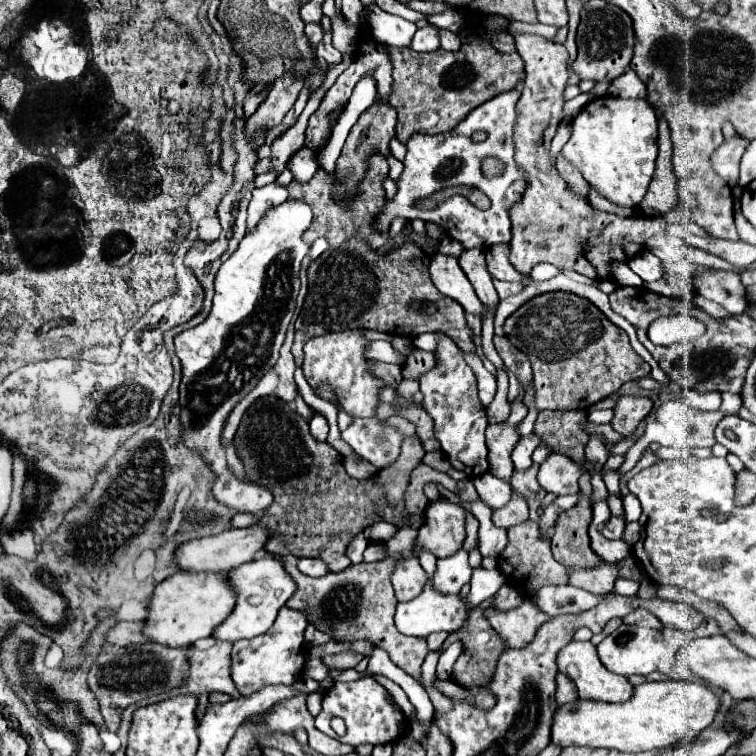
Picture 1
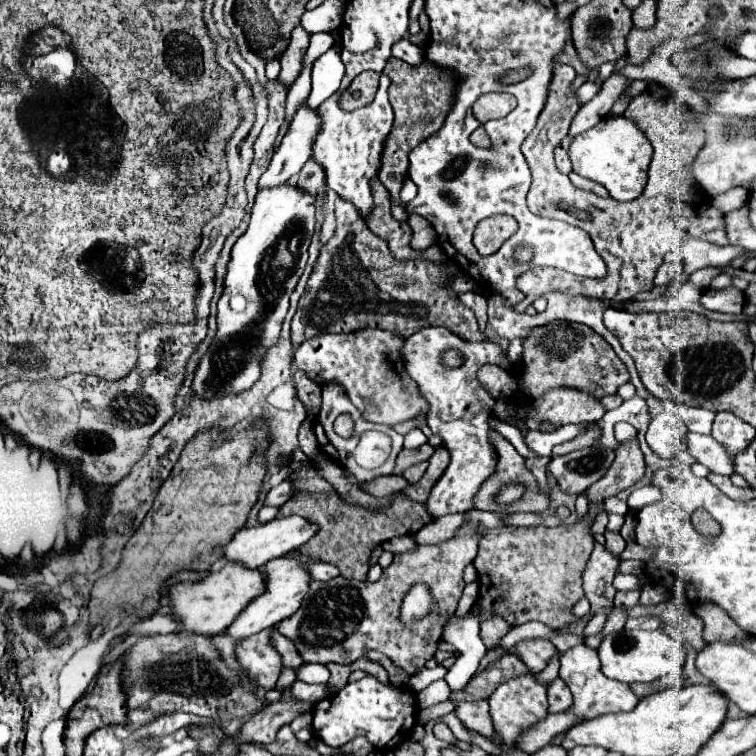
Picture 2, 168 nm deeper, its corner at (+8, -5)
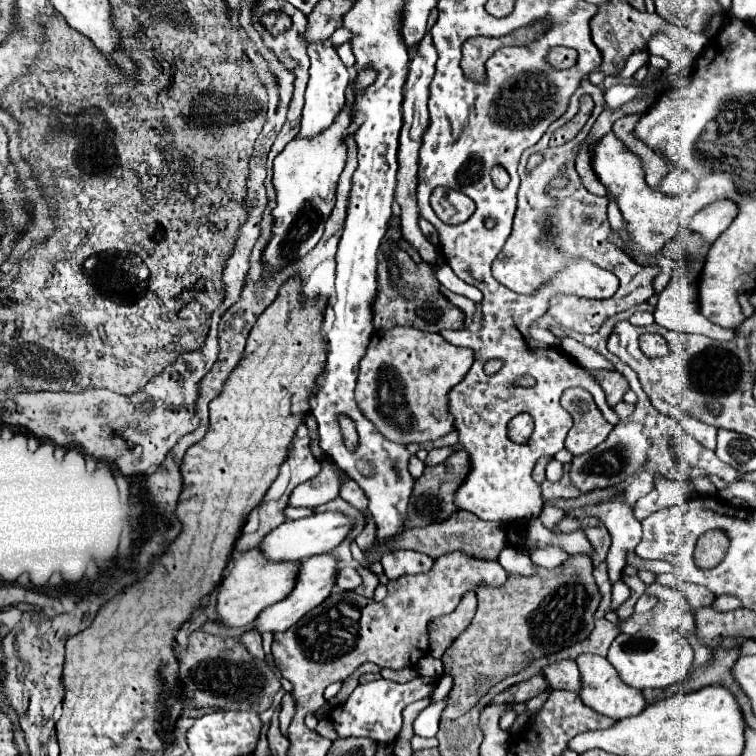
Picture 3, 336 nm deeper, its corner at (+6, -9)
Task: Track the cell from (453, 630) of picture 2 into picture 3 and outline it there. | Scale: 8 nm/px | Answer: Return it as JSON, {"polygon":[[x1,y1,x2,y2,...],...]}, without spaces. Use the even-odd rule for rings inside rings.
{"polygon":[[445,696,445,698,439,700,439,702,429,704,429,706,415,718,413,730,415,730,417,736,431,738,431,736,437,734,437,730,439,730,439,720,441,720,441,714,443,714,443,710,445,710,445,706,447,706,447,700,449,700,449,696]]}

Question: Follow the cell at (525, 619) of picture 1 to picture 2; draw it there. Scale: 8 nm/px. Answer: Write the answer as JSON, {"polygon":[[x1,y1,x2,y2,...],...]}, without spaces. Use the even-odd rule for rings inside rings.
{"polygon":[[523,640,517,644,517,656,533,670,533,672,543,672,547,662,557,656,559,650,547,642,547,640]]}

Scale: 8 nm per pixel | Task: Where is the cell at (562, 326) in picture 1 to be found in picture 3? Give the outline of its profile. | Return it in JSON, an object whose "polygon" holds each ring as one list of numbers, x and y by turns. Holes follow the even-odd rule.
{"polygon":[[587,370,595,376,595,380,599,382,599,386,603,388,607,402,611,406,619,404,623,400,623,394,629,390,629,384,625,380,625,376,617,370]]}

